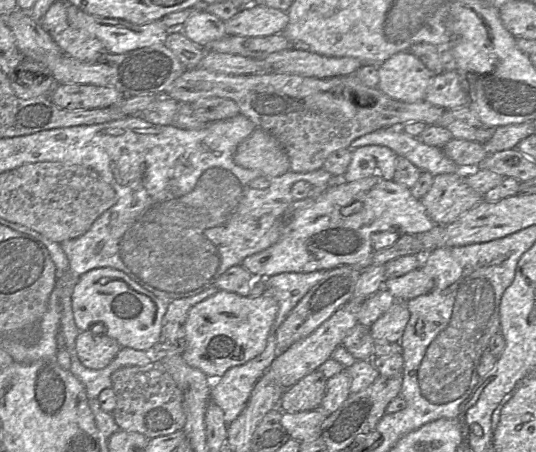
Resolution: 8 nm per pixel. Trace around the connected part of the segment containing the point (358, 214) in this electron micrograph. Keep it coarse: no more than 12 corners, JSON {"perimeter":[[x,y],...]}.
{"perimeter":[[380,177],[333,184],[240,265],[254,278],[365,269],[376,232],[435,223]]}

